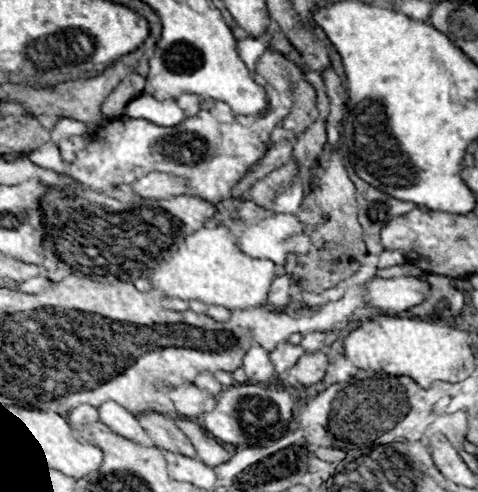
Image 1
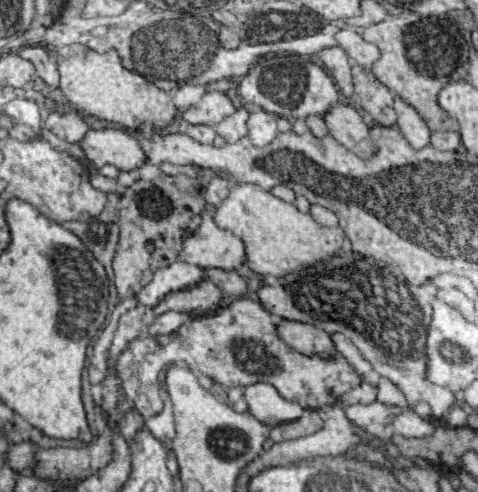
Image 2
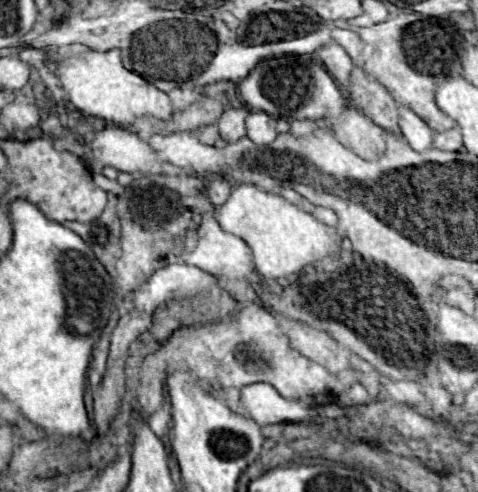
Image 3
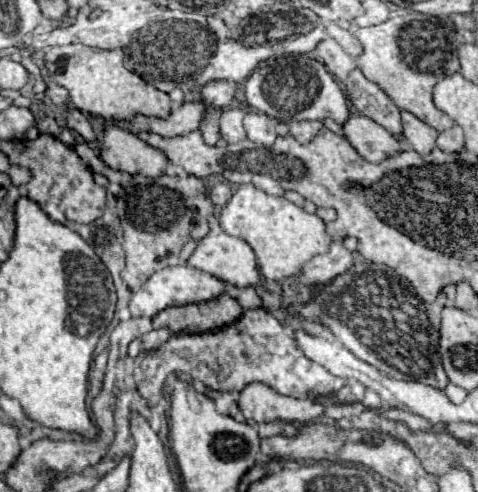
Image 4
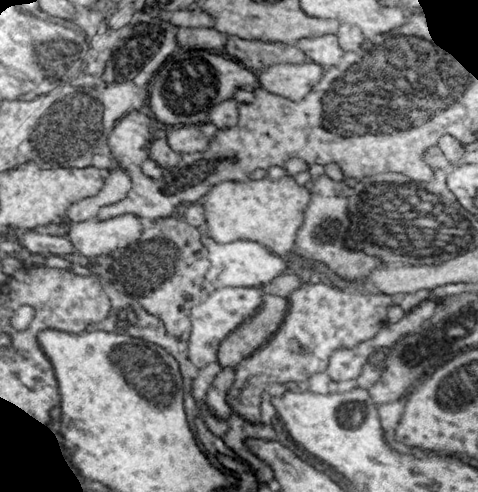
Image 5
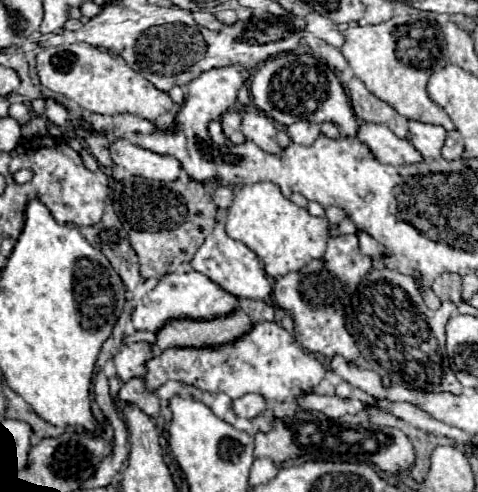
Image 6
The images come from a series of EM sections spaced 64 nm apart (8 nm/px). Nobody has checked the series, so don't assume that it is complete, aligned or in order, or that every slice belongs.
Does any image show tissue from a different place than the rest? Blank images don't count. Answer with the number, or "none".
none

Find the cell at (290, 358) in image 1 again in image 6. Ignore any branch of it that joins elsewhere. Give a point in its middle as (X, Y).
(231, 120)

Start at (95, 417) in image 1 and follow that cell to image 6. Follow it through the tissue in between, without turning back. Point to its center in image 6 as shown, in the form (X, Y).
(454, 149)

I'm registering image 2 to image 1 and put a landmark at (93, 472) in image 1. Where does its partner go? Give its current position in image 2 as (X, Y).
(454, 84)

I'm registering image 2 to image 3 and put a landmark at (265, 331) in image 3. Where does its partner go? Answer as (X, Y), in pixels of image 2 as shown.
(265, 331)

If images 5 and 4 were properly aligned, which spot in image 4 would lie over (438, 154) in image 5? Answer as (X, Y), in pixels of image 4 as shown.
(454, 289)

